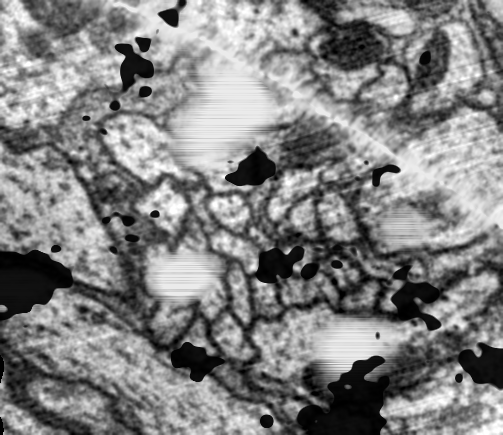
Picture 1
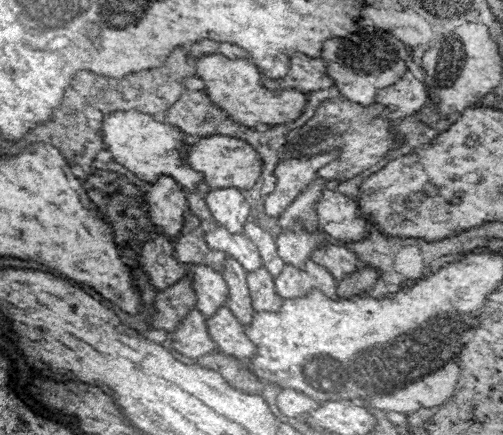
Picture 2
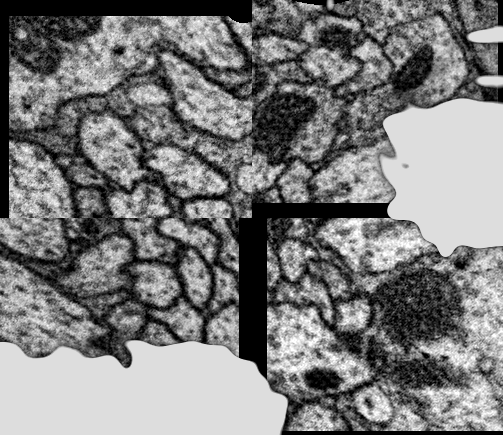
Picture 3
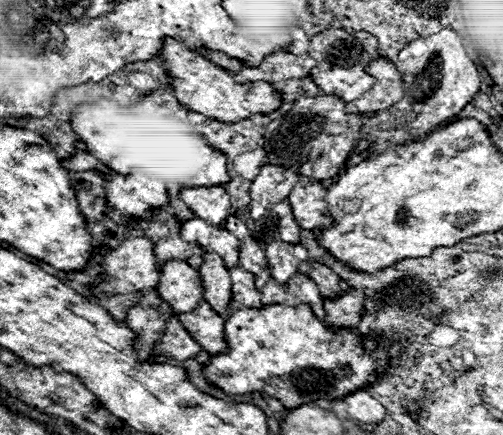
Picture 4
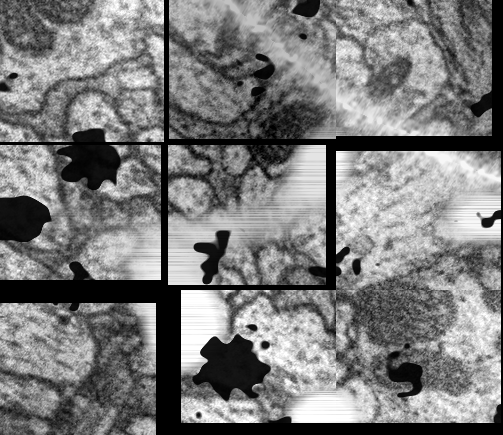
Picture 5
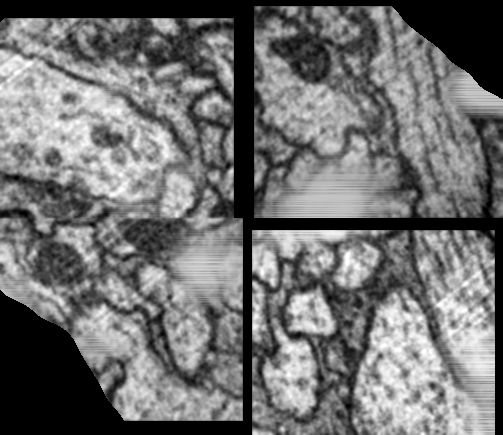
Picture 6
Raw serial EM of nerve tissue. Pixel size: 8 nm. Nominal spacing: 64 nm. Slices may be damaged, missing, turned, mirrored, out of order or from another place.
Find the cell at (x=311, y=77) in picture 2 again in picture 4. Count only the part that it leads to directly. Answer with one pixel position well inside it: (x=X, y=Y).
(x=280, y=66)

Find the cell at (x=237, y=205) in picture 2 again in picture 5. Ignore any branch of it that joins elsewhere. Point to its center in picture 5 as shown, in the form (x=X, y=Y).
(x=190, y=196)

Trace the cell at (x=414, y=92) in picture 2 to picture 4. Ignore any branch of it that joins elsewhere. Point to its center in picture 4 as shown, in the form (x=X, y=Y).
(x=390, y=88)

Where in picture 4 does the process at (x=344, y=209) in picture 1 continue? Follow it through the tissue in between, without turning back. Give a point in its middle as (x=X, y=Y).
(x=307, y=200)

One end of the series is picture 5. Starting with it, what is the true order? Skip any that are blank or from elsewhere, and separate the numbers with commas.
5, 3, 4, 6, 1, 2

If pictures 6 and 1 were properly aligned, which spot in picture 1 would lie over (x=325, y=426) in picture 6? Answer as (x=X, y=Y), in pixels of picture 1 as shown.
(x=71, y=126)

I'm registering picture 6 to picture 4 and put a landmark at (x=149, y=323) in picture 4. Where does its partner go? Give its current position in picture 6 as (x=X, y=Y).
(x=400, y=209)

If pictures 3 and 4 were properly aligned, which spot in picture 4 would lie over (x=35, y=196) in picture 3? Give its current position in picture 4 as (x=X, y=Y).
(x=26, y=181)

